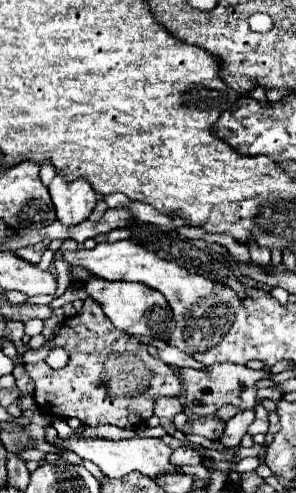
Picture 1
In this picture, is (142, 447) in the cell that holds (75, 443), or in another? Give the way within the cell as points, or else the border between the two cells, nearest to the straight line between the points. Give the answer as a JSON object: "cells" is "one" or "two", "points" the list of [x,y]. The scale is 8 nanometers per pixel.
{"cells":"one","points":[[108,458]]}

